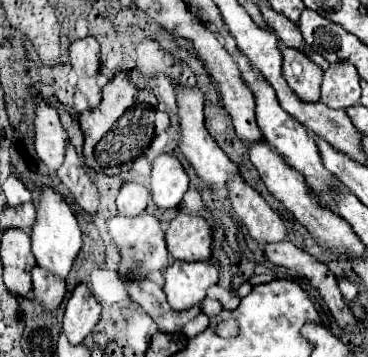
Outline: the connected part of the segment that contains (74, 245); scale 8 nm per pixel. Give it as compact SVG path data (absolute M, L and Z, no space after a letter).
M39 188L39 200L37 200L37 218L31 230L31 244L33 244L33 256L41 268L47 268L49 272L55 272L57 276L67 276L67 272L73 266L73 260L81 248L81 230L73 216L73 210L65 202L65 198L49 188Z

